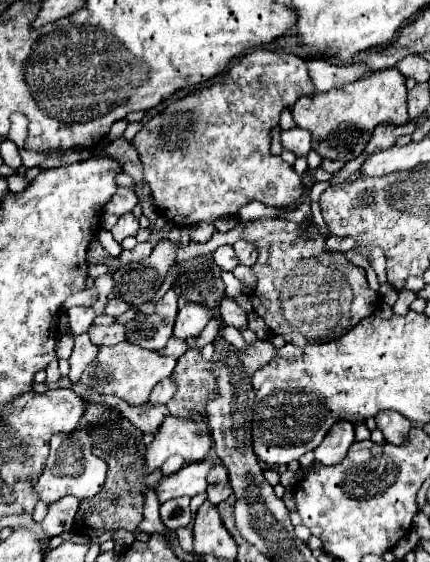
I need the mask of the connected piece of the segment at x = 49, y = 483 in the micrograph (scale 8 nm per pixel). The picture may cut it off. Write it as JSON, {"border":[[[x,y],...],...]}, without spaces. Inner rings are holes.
{"border":[[[92,402],[90,408],[86,410],[86,414],[82,416],[80,424],[76,430],[72,430],[70,434],[54,434],[50,440],[50,454],[46,460],[46,468],[36,484],[36,492],[40,496],[40,500],[44,500],[46,504],[52,504],[56,500],[60,500],[62,496],[76,496],[80,500],[84,498],[92,498],[94,494],[98,494],[102,490],[102,484],[106,480],[106,464],[100,456],[94,456],[92,446],[94,446],[94,436],[90,434],[94,428],[94,424],[88,424],[88,420],[98,418],[98,416],[106,416],[108,420],[120,420],[120,410],[118,408],[108,408],[102,402]]]}

